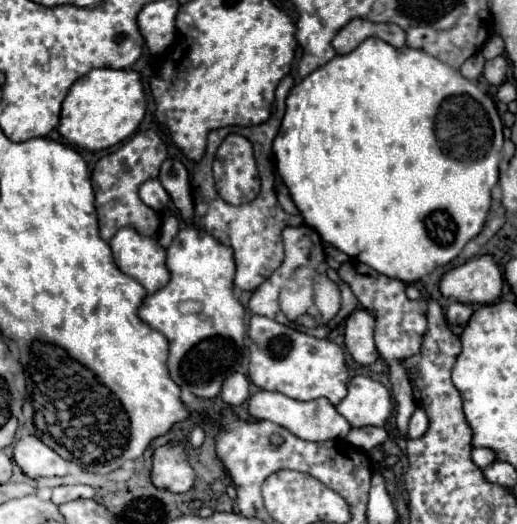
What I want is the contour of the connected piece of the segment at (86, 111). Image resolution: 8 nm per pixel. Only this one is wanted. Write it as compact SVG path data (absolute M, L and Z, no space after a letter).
M91 69L85 77L81 77L69 91L61 109L59 133L67 139L69 145L77 145L81 149L99 151L121 143L131 137L139 123L145 117L147 99L141 81L141 73L133 69Z

